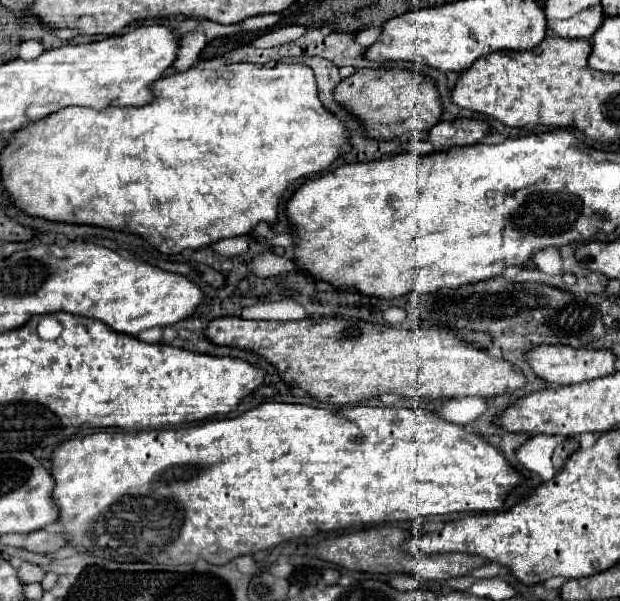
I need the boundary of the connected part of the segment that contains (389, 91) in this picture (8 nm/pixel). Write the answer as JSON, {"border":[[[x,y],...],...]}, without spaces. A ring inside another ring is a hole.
{"border":[[[361,68],[335,86],[333,98],[363,124],[365,136],[375,140],[393,140],[407,132],[425,132],[441,118],[441,102],[433,82],[399,68]]]}

